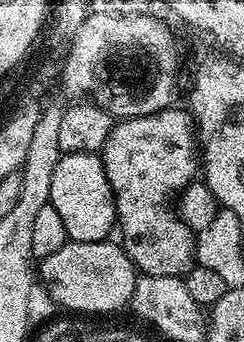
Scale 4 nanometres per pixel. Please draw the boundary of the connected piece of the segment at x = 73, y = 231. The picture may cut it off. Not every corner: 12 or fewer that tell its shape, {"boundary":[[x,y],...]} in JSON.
{"boundary":[[67,152],[50,203],[69,239],[115,231],[114,192],[101,155]]}

